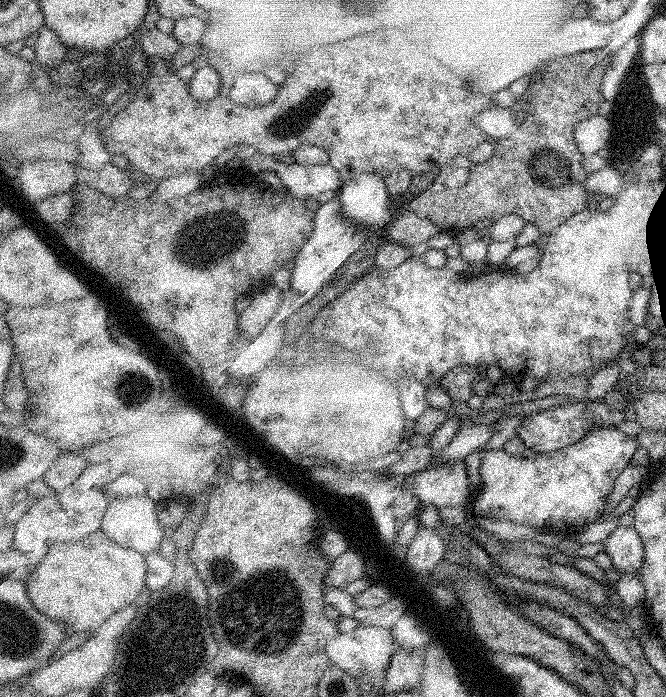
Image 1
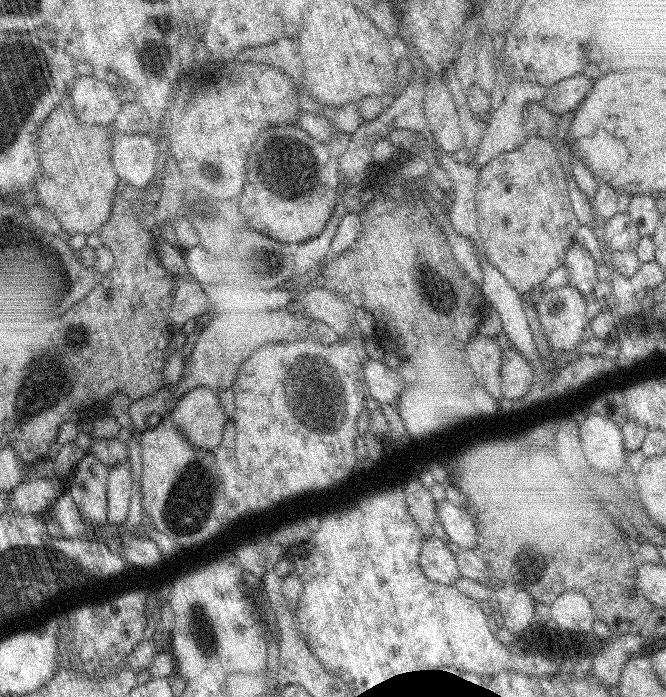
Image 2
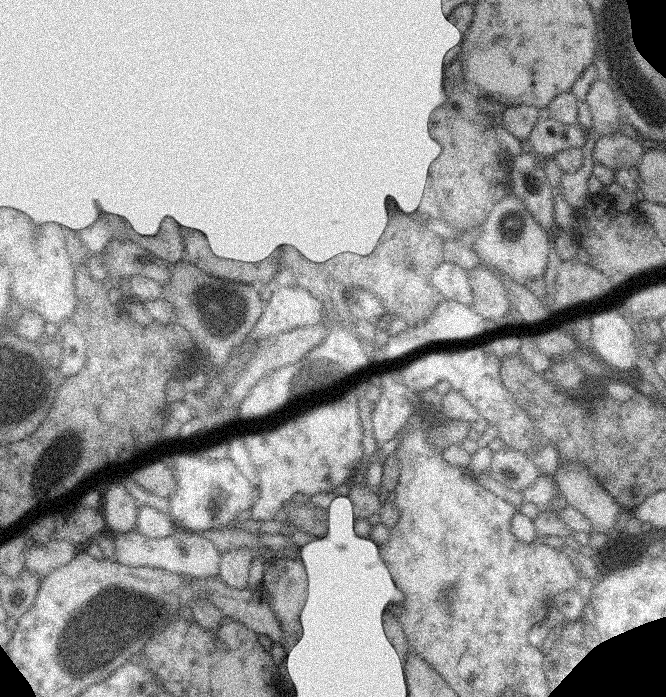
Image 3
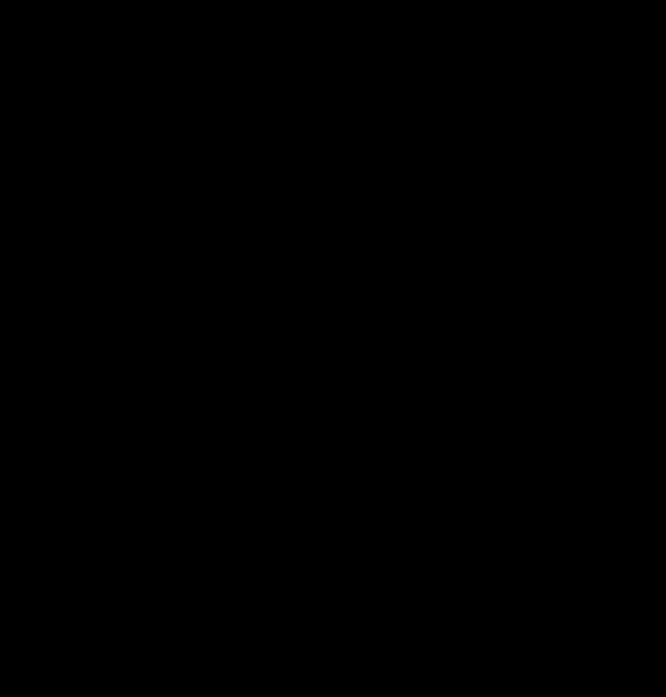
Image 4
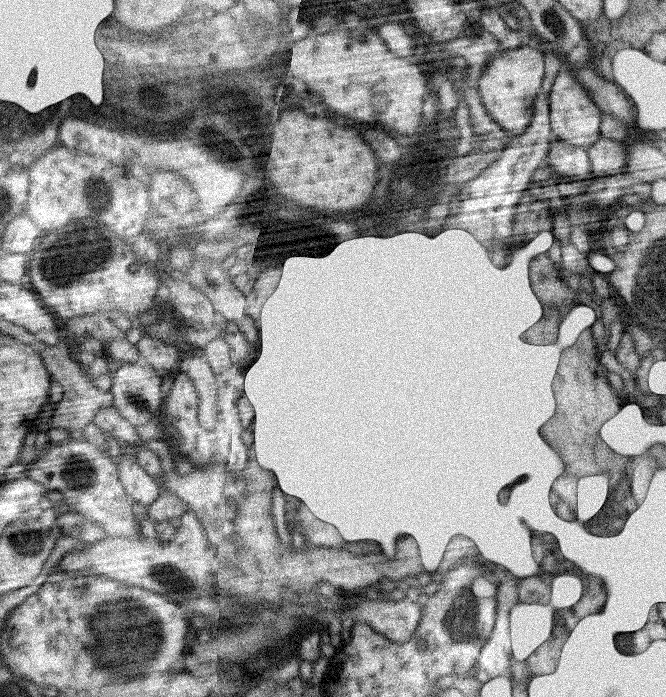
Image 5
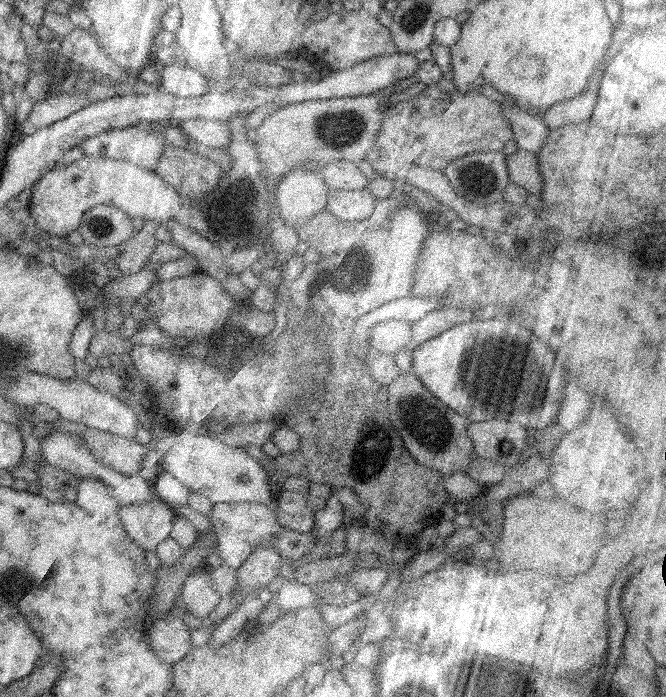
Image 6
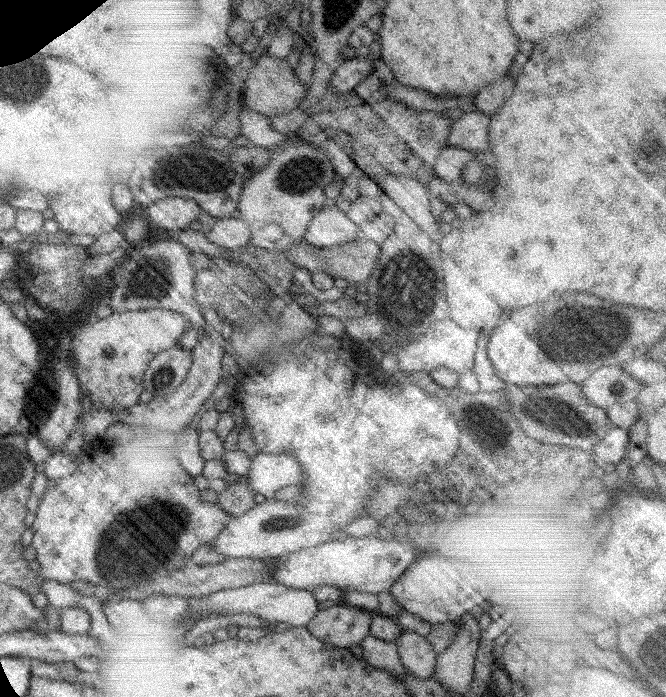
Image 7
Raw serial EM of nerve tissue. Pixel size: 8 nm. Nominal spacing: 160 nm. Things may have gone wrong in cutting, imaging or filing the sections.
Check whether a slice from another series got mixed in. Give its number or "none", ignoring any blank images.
5

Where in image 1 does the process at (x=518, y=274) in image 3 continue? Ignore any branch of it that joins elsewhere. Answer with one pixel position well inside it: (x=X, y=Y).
(x=252, y=91)

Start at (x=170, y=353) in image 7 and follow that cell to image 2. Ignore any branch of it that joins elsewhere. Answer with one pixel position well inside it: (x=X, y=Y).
(x=461, y=529)

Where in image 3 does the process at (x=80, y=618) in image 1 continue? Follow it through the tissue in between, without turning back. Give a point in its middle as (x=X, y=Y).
(x=29, y=242)

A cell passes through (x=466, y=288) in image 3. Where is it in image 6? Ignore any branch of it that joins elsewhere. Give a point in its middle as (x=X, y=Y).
(x=357, y=206)

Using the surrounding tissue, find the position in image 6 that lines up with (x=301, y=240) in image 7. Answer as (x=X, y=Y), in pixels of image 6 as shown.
(x=291, y=181)

